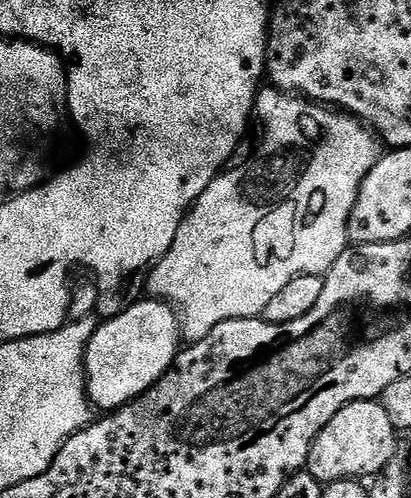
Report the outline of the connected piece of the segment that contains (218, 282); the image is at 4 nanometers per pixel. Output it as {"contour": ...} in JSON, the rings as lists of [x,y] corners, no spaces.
{"contour":[[[264,87],[256,94],[254,113],[258,121],[260,117],[261,123],[268,125],[268,161],[256,161],[253,165],[240,165],[237,169],[229,168],[227,171],[221,172],[219,177],[213,179],[210,187],[206,187],[204,194],[188,210],[184,221],[178,227],[178,235],[174,239],[170,251],[166,251],[164,258],[152,266],[147,274],[147,277],[149,276],[148,289],[152,292],[149,294],[153,298],[168,302],[176,310],[183,340],[188,343],[206,339],[206,335],[210,335],[210,331],[214,331],[214,327],[218,327],[218,323],[223,321],[242,319],[243,317],[260,317],[266,303],[270,303],[270,299],[274,299],[274,295],[278,295],[278,291],[282,291],[282,287],[286,287],[286,283],[290,283],[290,279],[302,275],[318,277],[327,274],[328,270],[334,267],[336,260],[344,254],[344,250],[349,248],[348,224],[350,215],[354,211],[354,203],[358,199],[358,193],[366,175],[382,156],[382,149],[377,138],[369,132],[365,122],[343,111],[333,111],[319,103],[313,103],[307,97],[281,93],[275,87]]]}

